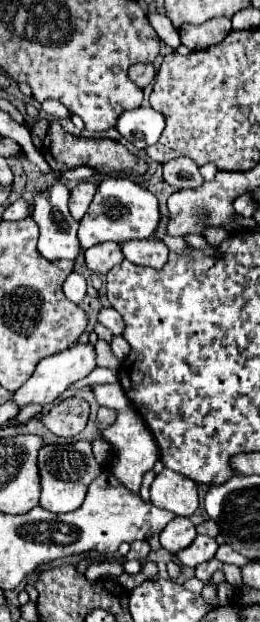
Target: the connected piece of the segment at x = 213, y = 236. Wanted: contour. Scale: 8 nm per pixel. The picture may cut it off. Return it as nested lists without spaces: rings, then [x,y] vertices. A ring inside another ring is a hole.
[[[209,227],[209,229],[203,231],[203,237],[205,237],[211,245],[219,245],[221,241],[225,241],[225,239],[229,237],[229,233],[227,233],[225,229],[221,229],[221,227]]]

